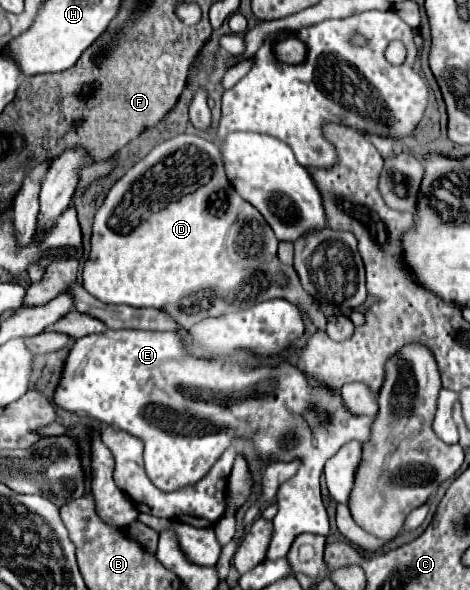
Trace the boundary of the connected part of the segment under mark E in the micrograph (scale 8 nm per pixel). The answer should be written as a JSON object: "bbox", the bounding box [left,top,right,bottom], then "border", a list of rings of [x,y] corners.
{"bbox":[54,330,374,560],"border":[[[106,330],[80,338],[70,350],[54,402],[68,412],[84,412],[94,420],[140,438],[144,442],[146,474],[162,492],[174,492],[196,484],[236,438],[250,440],[260,462],[300,460],[298,472],[282,482],[276,494],[278,514],[272,520],[274,532],[268,548],[268,558],[272,560],[286,556],[292,540],[302,532],[328,534],[328,514],[320,498],[320,476],[324,464],[352,440],[360,442],[360,446],[368,444],[368,440],[372,440],[374,424],[372,416],[352,414],[340,392],[332,392],[328,384],[312,380],[304,370],[290,362],[250,368],[226,358],[194,356],[186,350],[186,342],[178,332]]]}

